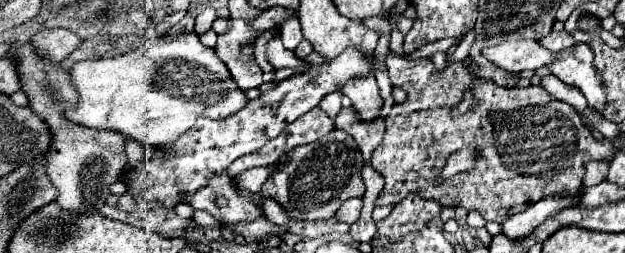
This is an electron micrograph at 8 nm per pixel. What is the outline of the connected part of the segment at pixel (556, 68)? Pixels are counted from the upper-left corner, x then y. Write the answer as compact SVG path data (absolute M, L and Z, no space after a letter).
M575 44L565 52L557 52L557 60L553 60L553 64L547 64L547 68L561 82L577 86L585 94L589 106L593 106L597 112L603 110L605 106L603 84L595 74L593 52L587 44Z

